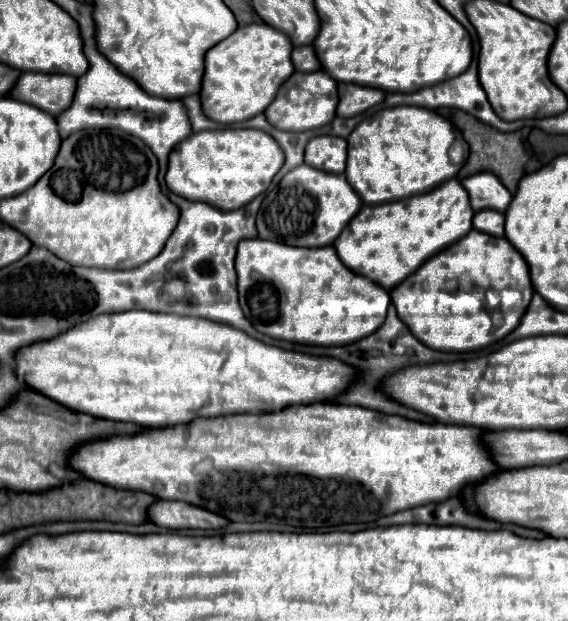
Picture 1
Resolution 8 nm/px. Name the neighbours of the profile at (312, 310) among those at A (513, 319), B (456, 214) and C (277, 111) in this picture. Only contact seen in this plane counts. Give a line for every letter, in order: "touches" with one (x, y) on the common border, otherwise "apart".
A: touches (389, 297)
B: touches (357, 273)
C: apart

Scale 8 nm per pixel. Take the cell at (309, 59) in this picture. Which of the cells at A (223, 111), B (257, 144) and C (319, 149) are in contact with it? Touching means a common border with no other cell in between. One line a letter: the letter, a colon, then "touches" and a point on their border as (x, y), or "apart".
A: touches (293, 61)
B: apart
C: apart

